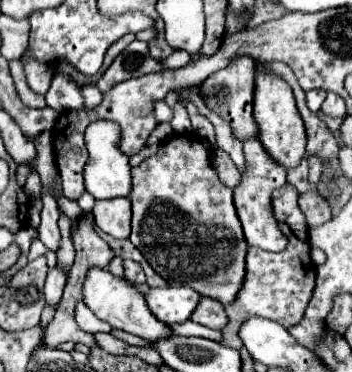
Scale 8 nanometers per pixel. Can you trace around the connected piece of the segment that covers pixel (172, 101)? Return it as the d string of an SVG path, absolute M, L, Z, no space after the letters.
M170 91L164 100L173 109L173 119L171 119L173 133L175 135L189 135L191 123L189 123L189 115L185 111L185 103L175 95L174 91Z

